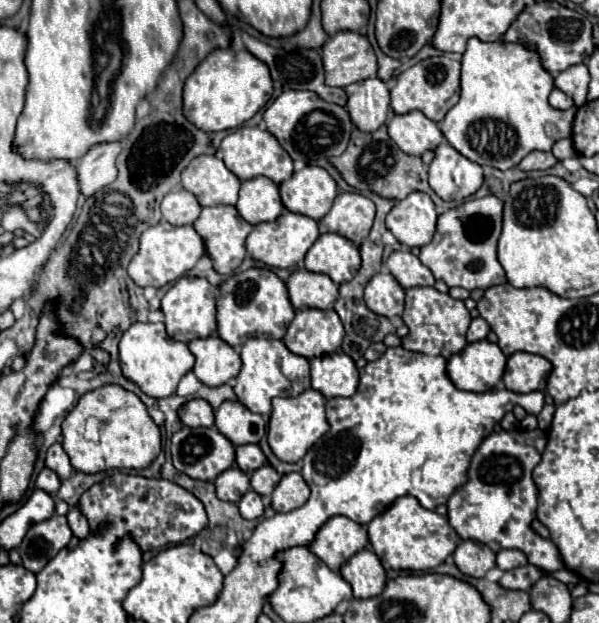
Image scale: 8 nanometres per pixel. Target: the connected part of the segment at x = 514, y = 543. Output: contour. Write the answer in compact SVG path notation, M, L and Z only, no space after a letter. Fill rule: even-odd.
M541 429L527 431L501 431L489 435L471 459L469 481L457 489L451 499L447 501L449 507L449 523L459 533L461 539L471 539L487 545L491 551L499 553L499 549L519 549L529 557L529 563L543 569L543 571L559 571L563 569L563 561L557 553L557 547L549 541L539 537L531 529L531 521L537 515L537 487L531 479L531 469L539 463L539 455L547 443L547 435ZM497 453L515 453L521 465L523 475L519 479L509 481L487 481L487 467L493 465Z

